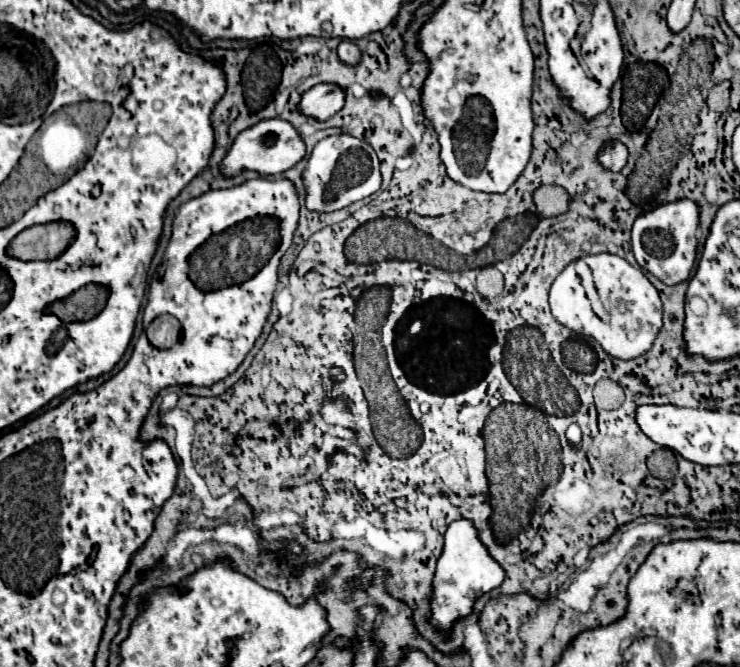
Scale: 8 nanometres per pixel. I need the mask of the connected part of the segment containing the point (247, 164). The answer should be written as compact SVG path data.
M264 119L264 121L258 121L256 125L244 129L232 141L232 145L226 151L224 159L220 161L218 169L220 169L220 175L224 179L236 177L244 169L258 171L264 177L266 175L280 175L280 173L288 171L290 167L294 167L304 155L306 155L306 145L288 121L284 121L284 119Z

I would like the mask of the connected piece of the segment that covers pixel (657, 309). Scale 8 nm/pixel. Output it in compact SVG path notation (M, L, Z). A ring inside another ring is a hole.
M600 253L582 257L582 261L590 267L594 275L594 285L608 319L604 321L592 311L590 299L580 283L574 263L570 263L552 283L550 309L554 319L564 327L572 329L574 333L594 337L602 345L602 349L614 359L630 361L650 351L658 331L662 329L662 301L656 287L648 281L648 277L640 269L632 267L626 259L618 255Z

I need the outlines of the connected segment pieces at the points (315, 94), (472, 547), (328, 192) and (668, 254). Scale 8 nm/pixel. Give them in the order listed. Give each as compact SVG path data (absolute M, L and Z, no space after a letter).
M320 83L306 91L298 103L298 111L316 121L326 121L344 105L344 91L336 85Z
M466 519L454 521L444 535L444 549L436 561L432 595L428 599L430 601L428 623L436 627L436 631L450 637L454 623L472 613L476 599L500 587L502 581L504 581L504 571L500 569L500 565L496 565L496 561L492 561L492 557L488 557L488 551L480 543L474 525Z
M346 133L332 135L314 147L302 173L302 181L306 187L306 207L316 213L332 213L366 199L380 189L380 163L366 141Z
M690 199L660 205L634 221L632 253L642 269L658 277L664 285L678 285L690 277L696 259L696 229L698 205Z

